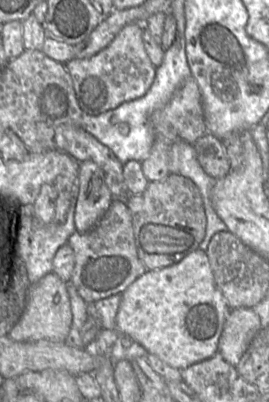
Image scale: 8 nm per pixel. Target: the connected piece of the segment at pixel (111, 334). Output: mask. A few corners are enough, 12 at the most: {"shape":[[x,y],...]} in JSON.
{"shape":[[205,251],[121,293],[118,333],[183,370],[218,352],[230,307]]}

